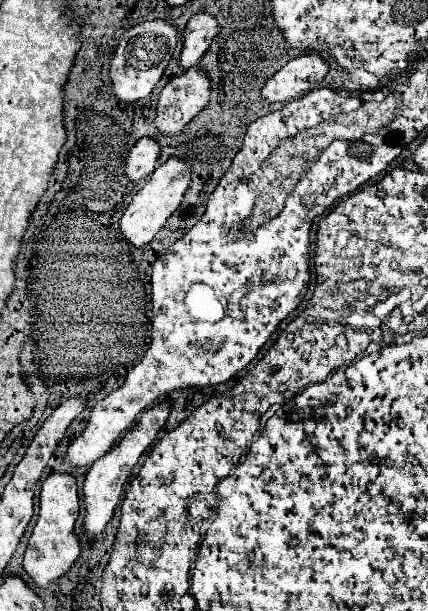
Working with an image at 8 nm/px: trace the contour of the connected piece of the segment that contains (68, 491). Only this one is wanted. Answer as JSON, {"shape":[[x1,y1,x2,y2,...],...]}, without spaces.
{"shape":[[50,473,42,483,40,491,40,513,34,531,28,539,28,549,24,553,22,567,32,577,38,587,46,587,58,577,62,577,80,555,80,543,74,525,80,515,80,501,76,479,70,473]]}

